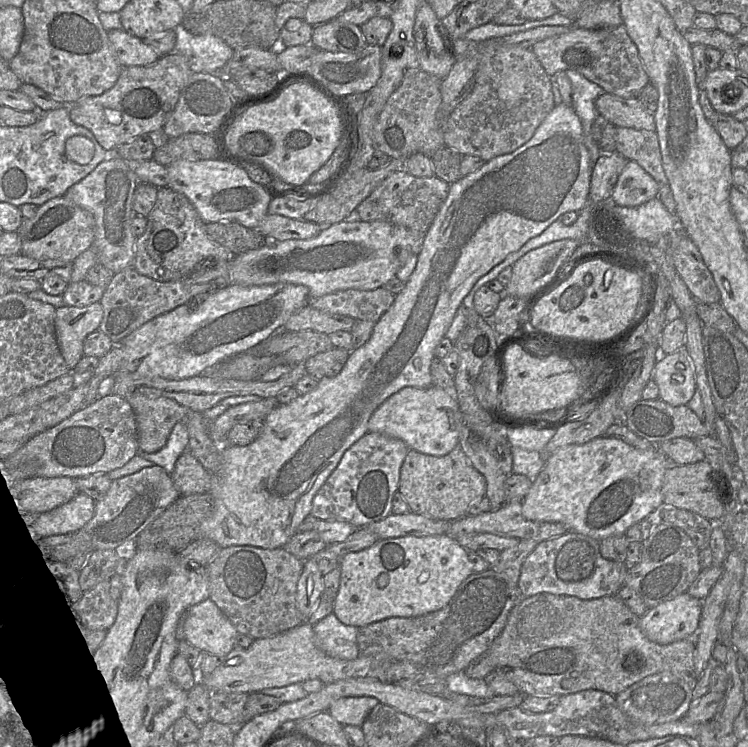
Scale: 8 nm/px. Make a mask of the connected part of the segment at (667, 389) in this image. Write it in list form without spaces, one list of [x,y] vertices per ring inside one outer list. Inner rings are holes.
[[[685,350],[661,354],[653,371],[659,399],[672,406],[687,405],[697,390],[692,361]]]

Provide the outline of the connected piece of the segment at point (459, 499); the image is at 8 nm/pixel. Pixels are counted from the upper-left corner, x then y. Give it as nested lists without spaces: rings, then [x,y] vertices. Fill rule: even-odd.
[[[458,445],[444,456],[431,456],[409,449],[401,466],[398,491],[410,512],[436,520],[456,521],[467,515],[473,502],[486,496],[486,486],[485,477],[472,466]]]

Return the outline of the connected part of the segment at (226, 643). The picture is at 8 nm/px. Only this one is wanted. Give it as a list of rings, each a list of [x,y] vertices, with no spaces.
[[[210,599],[190,607],[183,616],[183,640],[200,653],[227,655],[237,634],[234,625]]]

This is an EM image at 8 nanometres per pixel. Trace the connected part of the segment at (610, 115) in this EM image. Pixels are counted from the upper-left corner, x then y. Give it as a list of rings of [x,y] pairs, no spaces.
[[[603,93],[595,100],[599,114],[616,127],[655,131],[654,113],[643,107],[637,97],[623,98]]]

